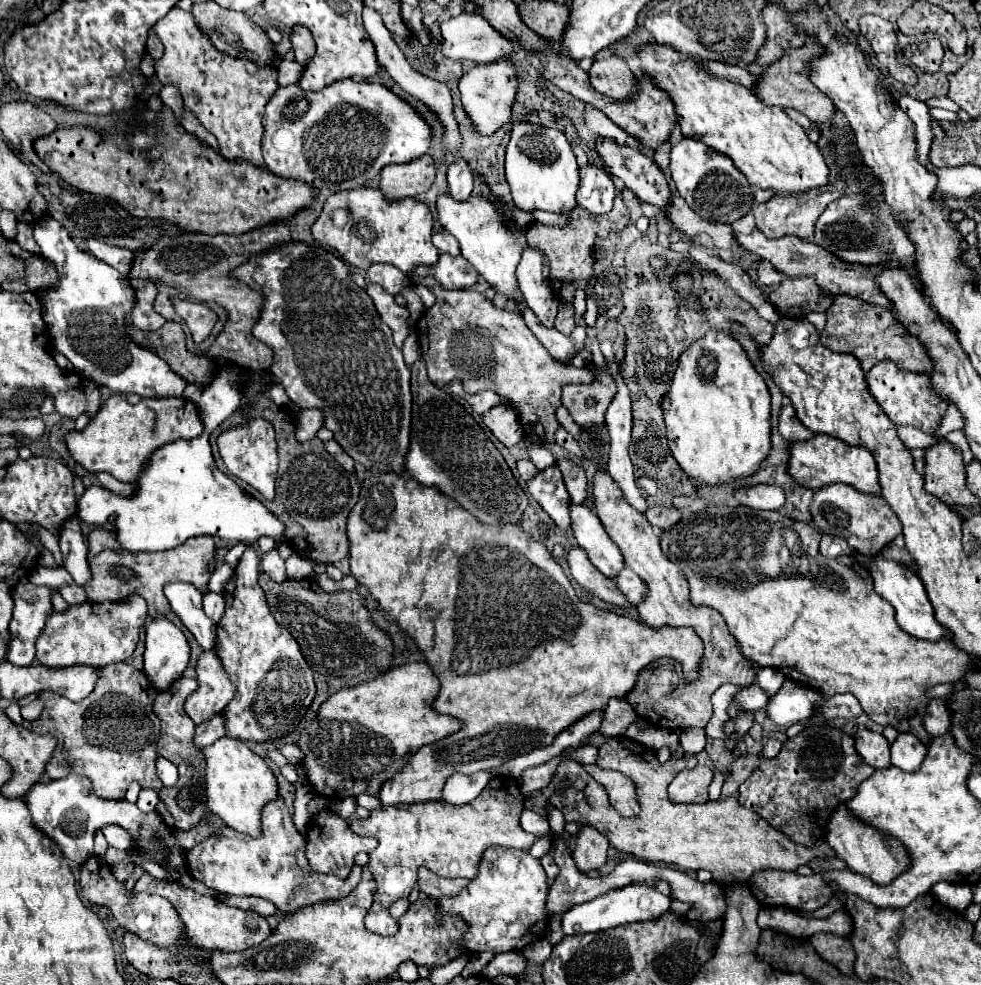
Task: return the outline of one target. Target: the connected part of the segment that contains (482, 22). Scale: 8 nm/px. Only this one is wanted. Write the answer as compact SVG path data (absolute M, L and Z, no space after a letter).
M460 13L458 17L452 17L448 21L442 21L442 53L450 59L460 59L460 61L482 61L482 63L492 63L502 57L512 57L516 53L516 39L508 39L508 35L500 35L480 13L476 15L464 15Z

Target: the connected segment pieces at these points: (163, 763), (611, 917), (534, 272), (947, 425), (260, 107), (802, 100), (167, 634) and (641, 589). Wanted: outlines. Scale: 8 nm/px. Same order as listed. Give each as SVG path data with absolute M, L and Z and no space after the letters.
M158 757L158 759L156 759L156 767L158 767L158 777L162 779L162 783L164 783L166 787L176 785L176 781L178 781L178 769L176 769L174 763L170 763L170 761L164 759L164 757Z
M626 885L622 889L614 889L606 895L600 895L588 903L576 905L570 911L564 913L562 917L562 933L564 935L584 935L584 933L596 933L602 929L612 929L618 925L628 925L628 923L640 923L640 921L652 921L658 919L662 913L670 909L672 899L658 893L650 885Z
M526 245L522 251L522 259L516 267L516 279L526 299L526 305L546 327L552 327L560 303L550 287L548 271L548 259L544 259L540 251L536 251L536 247Z
M950 405L950 407L946 409L946 413L942 415L942 419L940 419L940 423L938 423L938 429L934 431L934 437L936 437L936 439L944 439L946 433L950 433L950 431L954 431L954 429L962 429L962 427L964 427L964 421L962 421L960 411L958 411L954 405Z
M174 7L160 23L156 33L164 45L164 55L156 59L156 77L164 85L174 85L184 97L184 105L198 117L198 121L218 139L220 153L230 159L246 159L262 165L260 139L262 139L262 115L270 97L276 93L276 67L258 65L248 57L230 57L216 51L212 41L194 23L190 11Z
M810 39L802 47L786 51L776 63L770 63L768 69L760 75L760 83L756 83L756 87L752 89L754 95L766 105L778 105L782 109L792 107L792 109L800 111L802 115L806 115L814 123L828 121L834 115L836 107L832 105L832 101L816 85L812 85L812 81L808 77L808 61L814 55L820 55L820 53L822 53L820 47L816 43L812 43Z
M152 619L146 625L144 675L158 691L166 691L186 669L190 647L186 635L168 619Z
M622 569L614 583L632 605L640 605L644 595L648 595L648 587L644 587L644 581L632 569Z

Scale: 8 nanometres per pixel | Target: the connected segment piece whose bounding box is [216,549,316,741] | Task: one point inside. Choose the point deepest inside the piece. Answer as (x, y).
(275, 685)

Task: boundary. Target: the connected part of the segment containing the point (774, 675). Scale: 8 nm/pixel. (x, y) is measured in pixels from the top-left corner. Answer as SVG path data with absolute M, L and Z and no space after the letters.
M760 667L758 669L758 679L756 679L756 683L768 693L768 697L770 695L774 695L778 689L780 689L780 685L784 683L784 675L780 673L780 671L776 671L774 667Z

